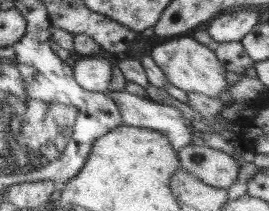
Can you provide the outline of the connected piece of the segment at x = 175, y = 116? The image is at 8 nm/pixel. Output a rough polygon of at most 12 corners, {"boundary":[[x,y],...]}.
{"boundary":[[109,90],[122,124],[162,132],[176,151],[193,143],[177,108]]}

